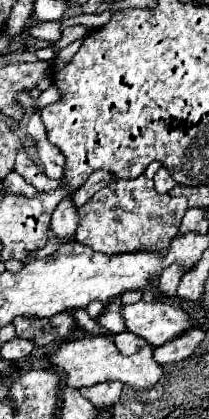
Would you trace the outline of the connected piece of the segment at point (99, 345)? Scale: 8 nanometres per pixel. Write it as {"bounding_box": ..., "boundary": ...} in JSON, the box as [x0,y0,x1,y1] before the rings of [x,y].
{"bounding_box":[49,335,163,389],"boundary":[[[89,335],[89,337],[67,341],[59,349],[53,351],[49,361],[55,369],[59,369],[65,375],[65,383],[75,389],[91,387],[91,385],[97,385],[103,381],[121,381],[135,389],[151,389],[157,385],[157,381],[163,379],[163,367],[159,363],[155,363],[151,345],[143,347],[139,353],[127,357],[115,347],[115,343],[107,335],[95,335],[95,337]]]}

